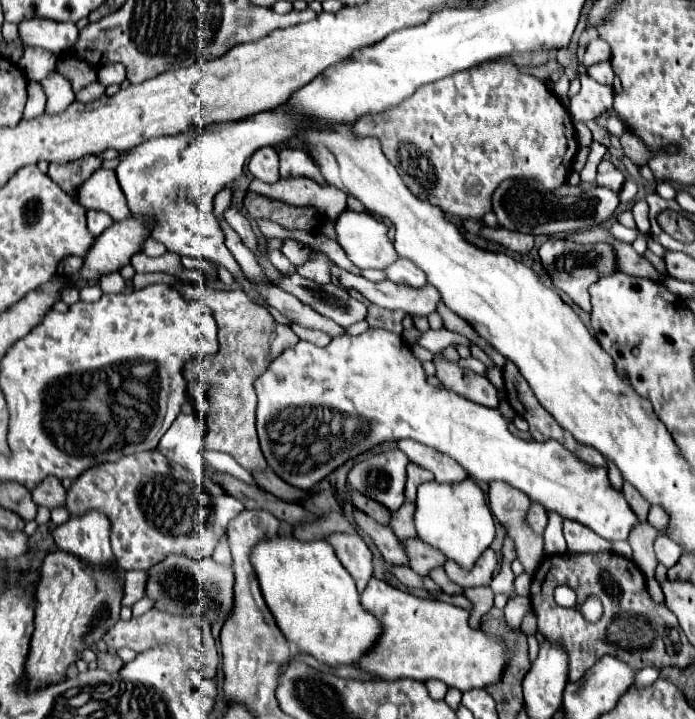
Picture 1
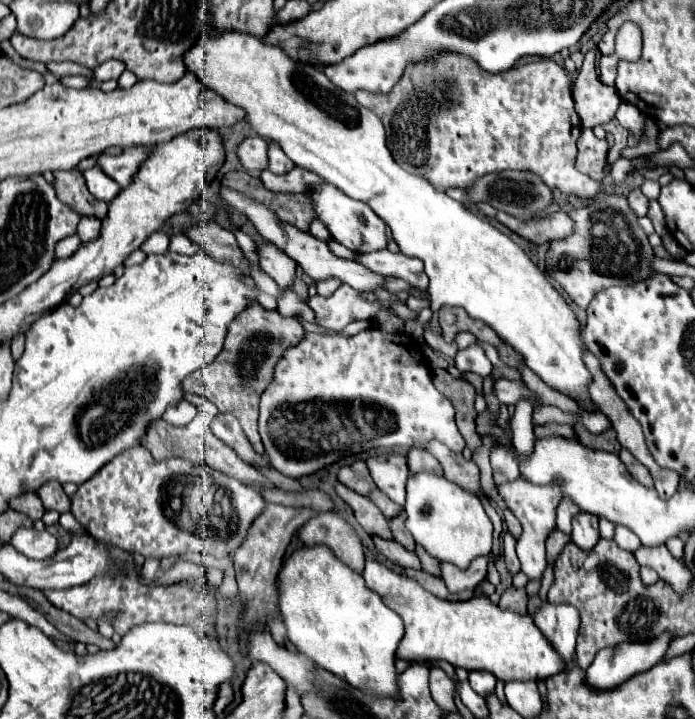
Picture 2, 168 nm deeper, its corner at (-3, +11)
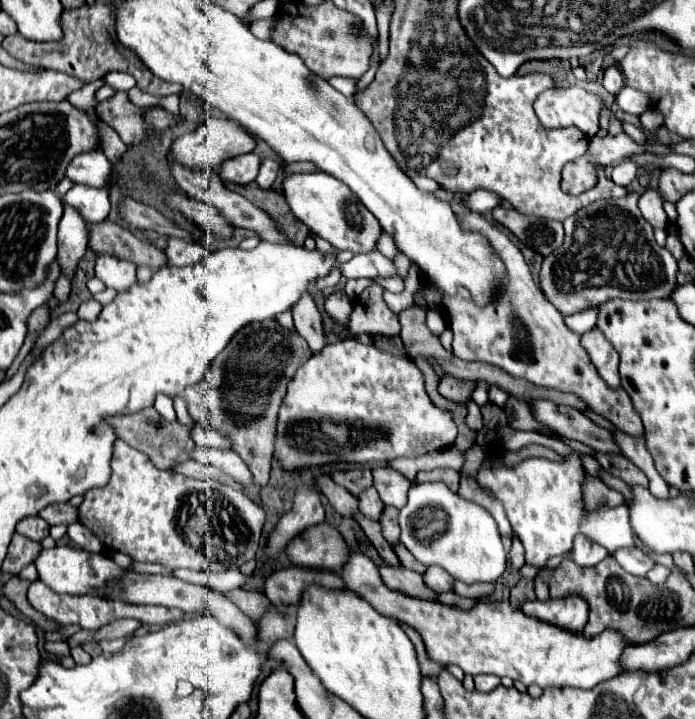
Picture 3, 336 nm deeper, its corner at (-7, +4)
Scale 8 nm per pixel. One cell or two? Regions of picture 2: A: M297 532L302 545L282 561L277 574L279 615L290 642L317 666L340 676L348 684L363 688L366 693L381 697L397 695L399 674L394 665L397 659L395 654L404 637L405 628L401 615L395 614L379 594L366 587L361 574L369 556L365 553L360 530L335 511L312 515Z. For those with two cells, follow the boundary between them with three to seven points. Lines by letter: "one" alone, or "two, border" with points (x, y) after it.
A: two, border (302, 544), (314, 545), (324, 543), (347, 565), (360, 574)

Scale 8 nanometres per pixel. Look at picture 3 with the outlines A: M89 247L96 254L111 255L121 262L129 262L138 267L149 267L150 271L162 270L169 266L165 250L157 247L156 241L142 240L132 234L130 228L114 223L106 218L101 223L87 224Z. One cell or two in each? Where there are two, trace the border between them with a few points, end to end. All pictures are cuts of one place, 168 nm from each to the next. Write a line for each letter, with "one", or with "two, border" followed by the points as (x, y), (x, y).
A: one

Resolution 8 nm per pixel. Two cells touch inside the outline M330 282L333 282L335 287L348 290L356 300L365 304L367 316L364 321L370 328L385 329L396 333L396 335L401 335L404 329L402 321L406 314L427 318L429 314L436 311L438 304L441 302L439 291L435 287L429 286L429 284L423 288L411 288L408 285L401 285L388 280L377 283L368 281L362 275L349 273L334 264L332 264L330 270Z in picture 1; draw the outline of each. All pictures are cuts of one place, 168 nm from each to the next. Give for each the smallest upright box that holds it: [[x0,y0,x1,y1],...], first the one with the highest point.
[[330,264,441,317],[349,290,406,335]]

